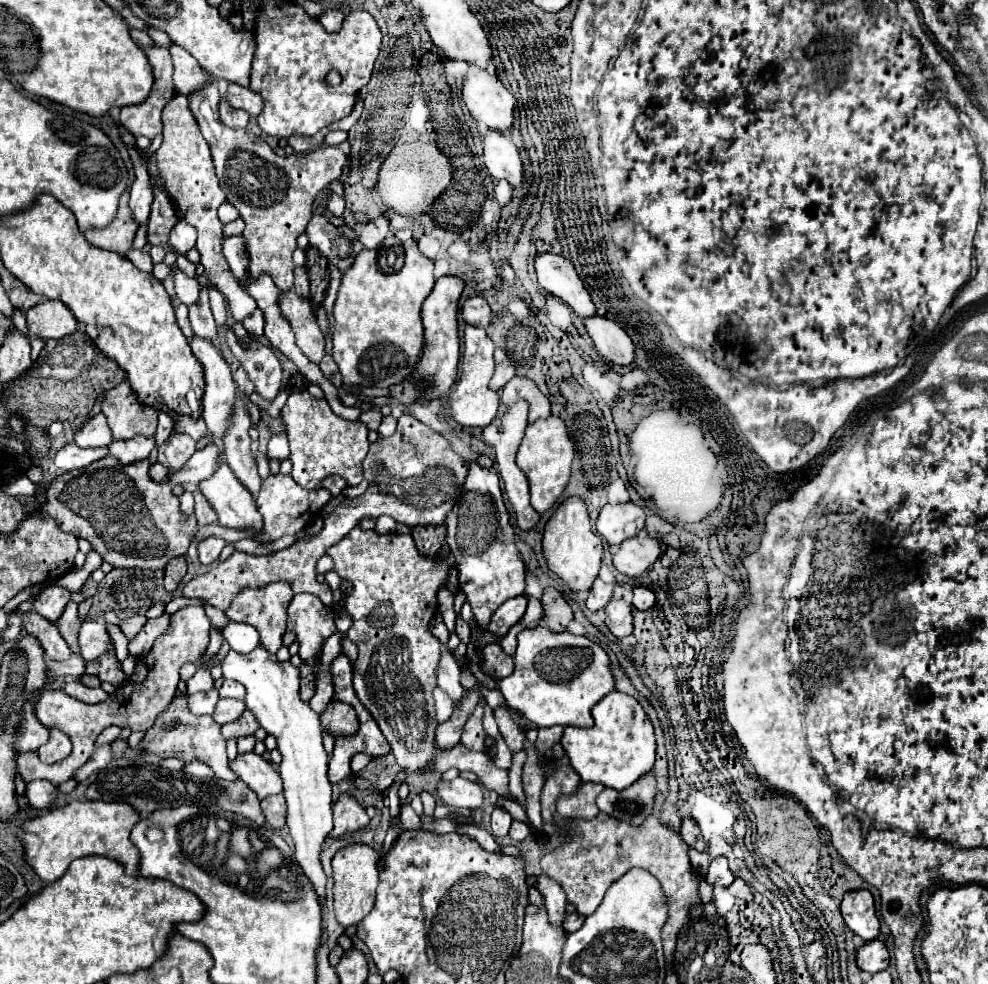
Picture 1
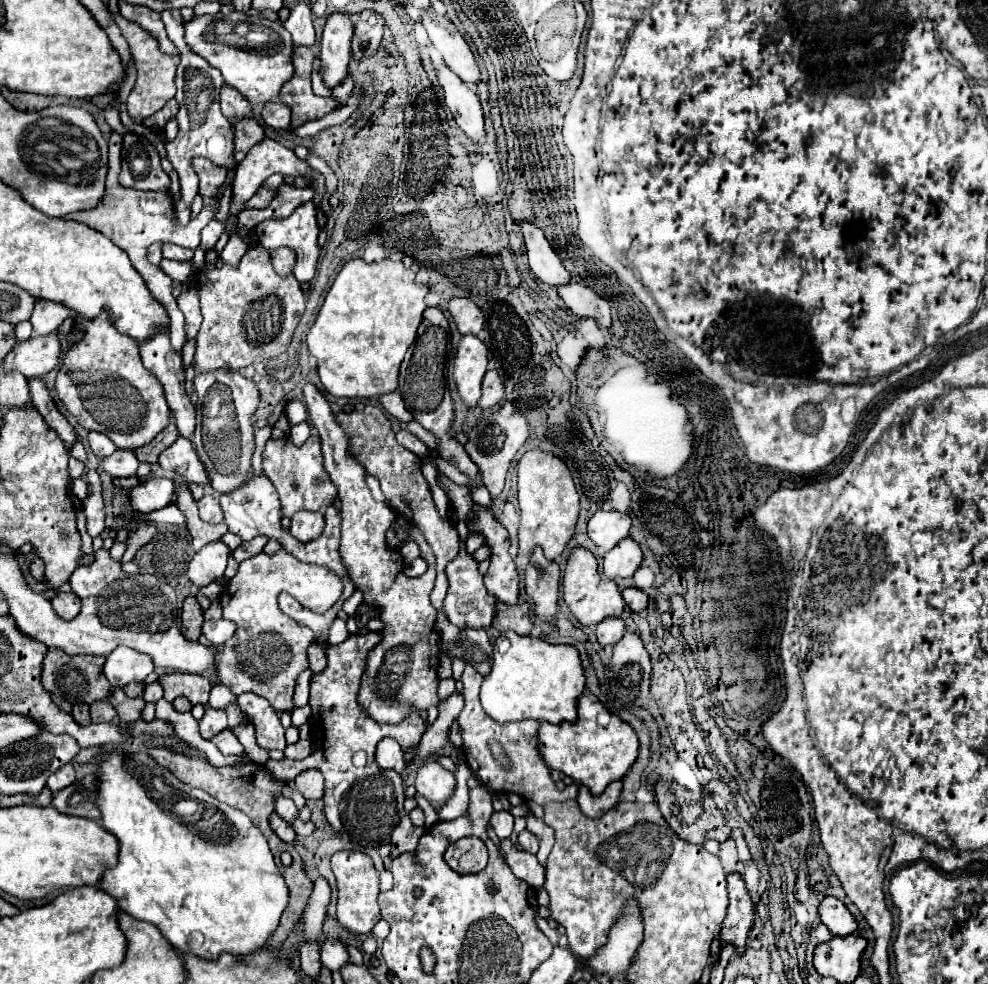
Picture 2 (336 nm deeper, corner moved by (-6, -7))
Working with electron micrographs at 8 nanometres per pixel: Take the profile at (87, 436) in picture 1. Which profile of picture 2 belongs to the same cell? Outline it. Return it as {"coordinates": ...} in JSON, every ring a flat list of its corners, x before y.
{"coordinates":[[89,432,89,446,91,446,93,454,99,456,99,458,109,456,111,452,115,452,115,444,107,436,103,436,99,432]]}

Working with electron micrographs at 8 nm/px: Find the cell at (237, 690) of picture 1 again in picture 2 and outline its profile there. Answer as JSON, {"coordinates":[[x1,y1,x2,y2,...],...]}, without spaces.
{"coordinates":[[241,694,237,698,237,706,241,712,255,724,257,730,257,744,265,750,285,750,285,730,279,722,277,712,271,708,271,704,257,696,257,694]]}

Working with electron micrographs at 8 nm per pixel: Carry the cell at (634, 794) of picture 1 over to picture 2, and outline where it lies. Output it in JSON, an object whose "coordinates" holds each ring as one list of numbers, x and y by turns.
{"coordinates":[[617,780,615,784,609,784,607,792,603,792,603,796,591,796,589,788,579,786,577,802,579,802,579,806,581,806,585,816,597,818,597,816,603,816,603,812,611,810,619,802,621,790,623,790,623,782,621,780]]}

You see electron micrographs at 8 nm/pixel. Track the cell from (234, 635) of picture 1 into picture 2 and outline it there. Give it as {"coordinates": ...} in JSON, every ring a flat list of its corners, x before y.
{"coordinates":[[209,620,209,622,203,622,203,634,215,646,225,644,229,638,235,636,235,632,237,632,237,624,229,622,229,620]]}

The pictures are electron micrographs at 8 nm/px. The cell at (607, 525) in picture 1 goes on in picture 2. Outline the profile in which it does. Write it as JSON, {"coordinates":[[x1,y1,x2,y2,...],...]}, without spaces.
{"coordinates":[[597,510,587,526,589,538,605,550,611,550,615,544,619,544,619,540,627,538,629,530,631,530,629,514,605,510]]}

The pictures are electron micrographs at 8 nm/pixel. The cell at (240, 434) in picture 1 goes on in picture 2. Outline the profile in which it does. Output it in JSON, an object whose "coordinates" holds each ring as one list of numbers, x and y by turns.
{"coordinates":[[283,548,275,554,259,552,251,556,249,560,243,560,239,564,239,572,227,582,225,592,221,594,223,618,237,622,237,634,233,636,233,640,219,646,223,648,223,660,219,660,219,676,223,676,223,684,229,686,233,694,239,696,243,692,253,692,269,700,275,712,289,712,293,708,295,680,301,670,309,668,307,666,307,646,313,642,313,632,309,628,295,624,295,620,291,620,289,616,281,614,277,606,279,592,287,592,295,596,303,606,307,606,313,612,325,612,341,596,343,584,339,582,339,576,335,576,331,570,323,566,315,566,315,564,305,564]]}

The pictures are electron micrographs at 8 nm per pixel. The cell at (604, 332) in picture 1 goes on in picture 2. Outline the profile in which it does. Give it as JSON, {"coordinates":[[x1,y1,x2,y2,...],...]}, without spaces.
{"coordinates":[[567,284,559,288,559,296,567,304,567,308,581,318,593,318,601,328,611,328,611,312,607,300,597,296,591,288,581,284]]}

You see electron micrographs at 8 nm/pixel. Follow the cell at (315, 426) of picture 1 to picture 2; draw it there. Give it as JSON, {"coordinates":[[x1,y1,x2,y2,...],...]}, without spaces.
{"coordinates":[[299,400,289,402,285,414,287,414,287,422,289,422,289,426,299,424,299,422,301,422,301,402,299,402]]}

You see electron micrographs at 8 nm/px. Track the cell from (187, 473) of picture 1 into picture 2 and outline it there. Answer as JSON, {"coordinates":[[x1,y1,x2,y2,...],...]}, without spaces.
{"coordinates":[[153,476,147,482,133,488,129,496,131,496,133,510,137,510,141,514,149,514,149,512,169,506,175,492,173,492,173,482,169,478]]}

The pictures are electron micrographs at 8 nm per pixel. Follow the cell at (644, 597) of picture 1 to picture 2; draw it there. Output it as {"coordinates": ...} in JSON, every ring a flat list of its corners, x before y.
{"coordinates":[[625,588,623,590,623,600,631,608,631,612,641,612,647,608,647,594,637,588]]}

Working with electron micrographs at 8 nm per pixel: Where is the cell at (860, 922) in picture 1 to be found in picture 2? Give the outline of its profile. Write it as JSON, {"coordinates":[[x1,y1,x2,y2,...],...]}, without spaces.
{"coordinates":[[823,898,821,906,819,906,819,914,821,914,821,922,835,934,835,936,849,936,853,932,857,932,857,920,853,918,853,914,847,910,847,906,837,900,837,898]]}

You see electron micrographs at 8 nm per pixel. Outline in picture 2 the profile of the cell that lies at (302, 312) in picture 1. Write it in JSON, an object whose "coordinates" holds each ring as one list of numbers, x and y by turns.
{"coordinates":[[251,246,235,268,205,264,203,270,211,286,199,284,203,324,195,338,195,372,223,366,239,370,247,364,275,358,289,348,293,332,305,312,305,294,295,276,281,278,275,274,269,250]]}

